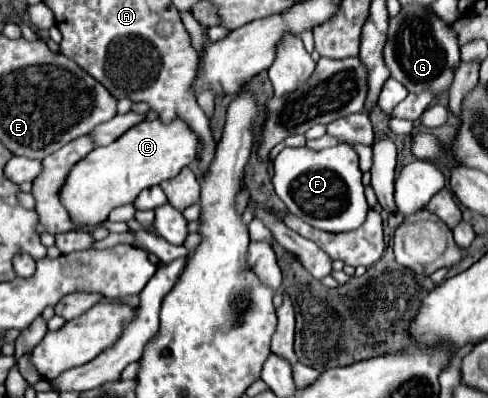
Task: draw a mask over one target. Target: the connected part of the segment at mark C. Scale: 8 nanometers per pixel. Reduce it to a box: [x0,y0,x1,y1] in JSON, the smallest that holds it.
[60,121,198,227]

